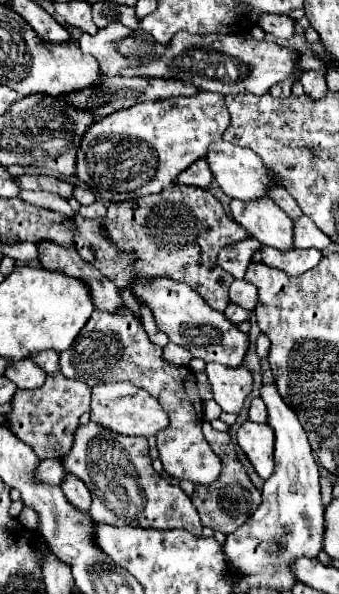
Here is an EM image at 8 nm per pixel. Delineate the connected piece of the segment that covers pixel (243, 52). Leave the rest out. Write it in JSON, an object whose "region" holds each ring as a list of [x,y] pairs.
{"region":[[[111,23],[99,29],[95,35],[83,33],[79,37],[81,49],[93,55],[99,63],[99,71],[107,77],[161,77],[179,79],[191,83],[201,91],[213,91],[221,95],[231,93],[253,93],[265,95],[275,83],[295,73],[295,63],[299,53],[277,43],[257,41],[249,33],[239,35],[191,35],[179,31],[171,39],[169,47],[155,43],[141,27],[129,29],[123,23]]]}

